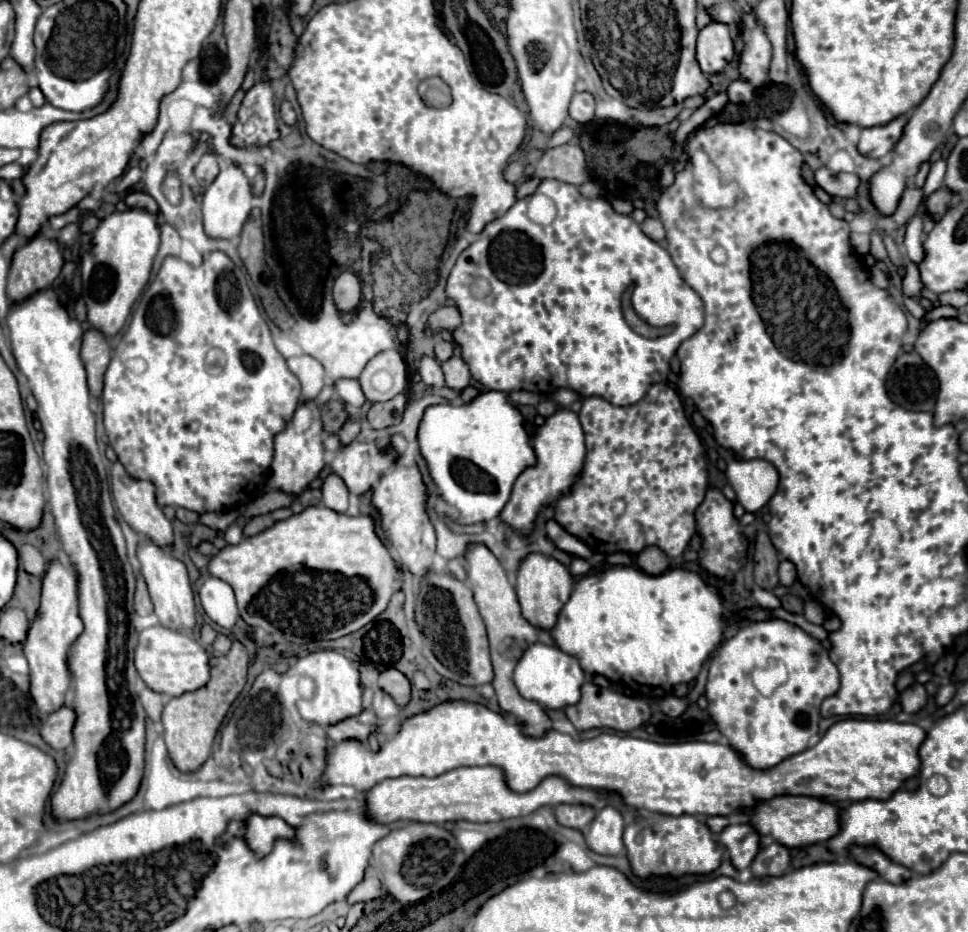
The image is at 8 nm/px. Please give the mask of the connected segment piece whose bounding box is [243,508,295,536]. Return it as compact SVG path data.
M281 508L281 510L275 510L275 512L263 514L263 516L255 516L255 518L251 518L251 520L245 524L243 534L245 534L245 536L255 536L255 534L263 532L265 528L273 526L275 522L285 520L285 518L293 516L293 514L295 514L295 508Z

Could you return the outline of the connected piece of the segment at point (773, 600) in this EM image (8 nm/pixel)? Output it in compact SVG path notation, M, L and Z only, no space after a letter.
M757 588L752 591L752 595L763 608L777 609L781 606L780 599L772 591Z

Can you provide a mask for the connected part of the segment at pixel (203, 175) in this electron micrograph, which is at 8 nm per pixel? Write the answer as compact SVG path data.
M209 152L209 154L203 154L199 164L195 166L195 178L197 182L207 188L215 178L217 178L217 172L219 172L219 160L217 160L217 154Z

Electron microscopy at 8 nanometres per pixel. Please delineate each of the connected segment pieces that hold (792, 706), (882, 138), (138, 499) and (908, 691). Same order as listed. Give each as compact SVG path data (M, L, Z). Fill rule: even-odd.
M769 618L743 626L719 646L709 664L705 696L711 718L725 740L743 754L745 762L753 768L773 768L773 764L807 748L809 738L819 732L821 702L837 690L839 670L831 662L829 650L799 626ZM767 658L785 662L789 680L765 698L751 684L749 672L753 666L765 666Z
M901 114L901 116L893 118L891 122L887 122L885 126L863 128L861 140L857 144L859 152L863 156L883 158L885 154L889 154L895 148L897 140L901 140L901 132L905 130L905 124L907 124L907 116Z
M117 460L111 468L111 492L113 492L113 500L121 512L121 516L125 518L125 522L137 530L141 536L151 538L155 544L159 546L169 546L173 542L173 528L171 522L165 518L163 508L157 504L157 496L155 496L155 486L149 480L137 480L133 476L129 476L123 468L123 464Z
M915 682L915 684L911 684L909 688L905 688L901 692L901 706L909 714L921 710L925 706L925 702L927 702L927 692L925 692L923 684L917 684Z

